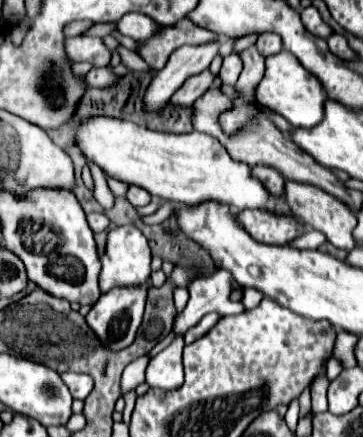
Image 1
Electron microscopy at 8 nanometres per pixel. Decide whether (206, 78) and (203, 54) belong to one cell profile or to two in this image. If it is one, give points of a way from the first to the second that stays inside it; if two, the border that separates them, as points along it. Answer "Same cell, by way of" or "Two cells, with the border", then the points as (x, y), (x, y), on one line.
Two cells, with the border (169, 104), (172, 95), (190, 77), (199, 75), (206, 69), (209, 69)

